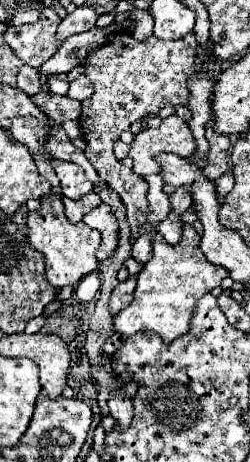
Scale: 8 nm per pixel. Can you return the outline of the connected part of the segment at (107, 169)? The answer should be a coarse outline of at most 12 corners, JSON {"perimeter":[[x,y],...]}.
{"perimeter":[[117,31],[81,61],[85,157],[125,203],[133,237],[147,183],[113,145],[133,121],[189,105],[195,33]]}

